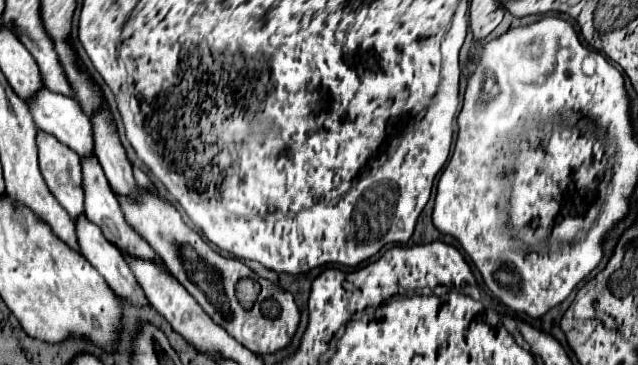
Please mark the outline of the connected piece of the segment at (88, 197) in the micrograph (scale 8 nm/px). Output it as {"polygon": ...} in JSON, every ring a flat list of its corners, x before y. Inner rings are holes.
{"polygon":[[95,157,83,161,83,181,85,181,83,187,85,187,85,211,87,211,87,219,101,229,105,239,109,243,117,245,123,253,133,255,133,257,141,257,141,259,149,259,149,261,157,263,159,267,163,267,167,271,167,267,161,263,159,255,149,247,149,243,145,243,145,239,141,239,141,235,137,235,137,231,133,231,133,227,129,227,129,223,125,223,125,215,123,215,117,199,113,197,113,193,109,189,109,183,105,179,105,173,101,171,101,165,99,165,99,161]]}

